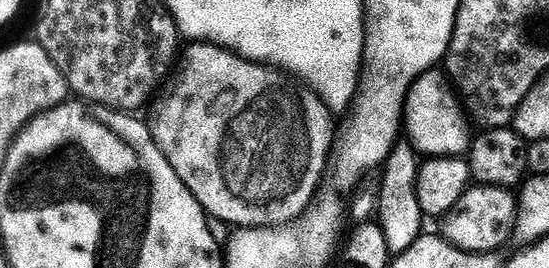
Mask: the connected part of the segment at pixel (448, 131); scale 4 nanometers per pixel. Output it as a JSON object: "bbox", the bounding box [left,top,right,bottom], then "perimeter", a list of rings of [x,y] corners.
{"bbox":[404,68,472,156],"perimeter":[[[433,68],[426,71],[410,88],[404,113],[404,128],[409,143],[424,156],[463,155],[472,142],[468,120],[445,71]]]}

